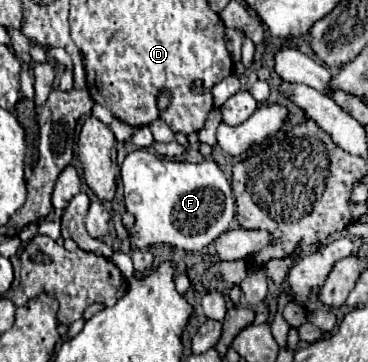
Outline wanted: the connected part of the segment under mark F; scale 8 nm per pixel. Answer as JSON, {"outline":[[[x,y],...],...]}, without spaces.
{"outline":[[[136,150],[122,164],[124,202],[135,218],[130,232],[132,248],[150,248],[158,242],[172,244],[186,252],[198,252],[214,242],[222,232],[234,228],[236,200],[224,172],[214,160],[198,164],[158,158],[148,150]]]}

